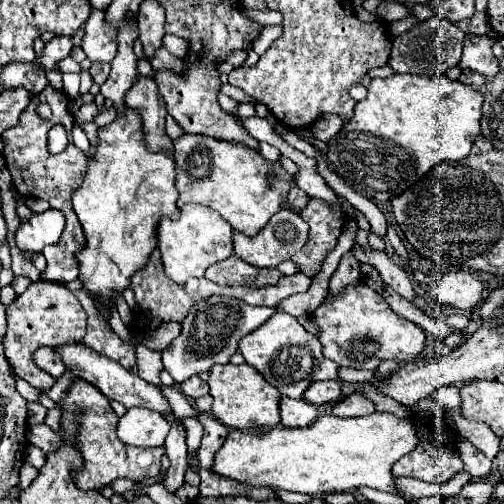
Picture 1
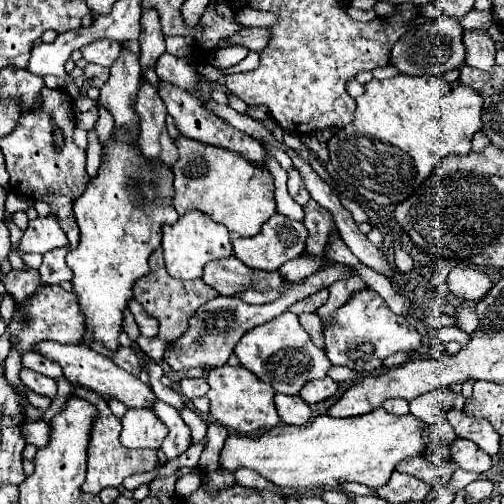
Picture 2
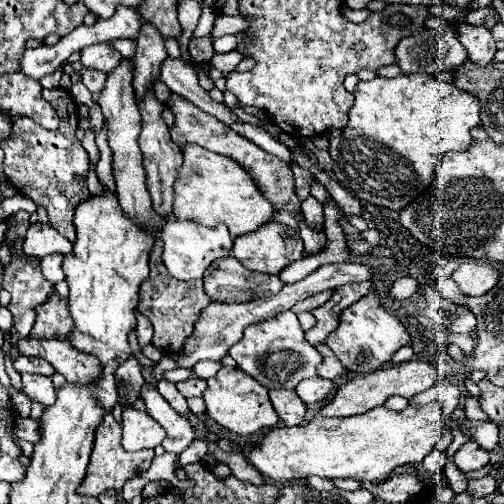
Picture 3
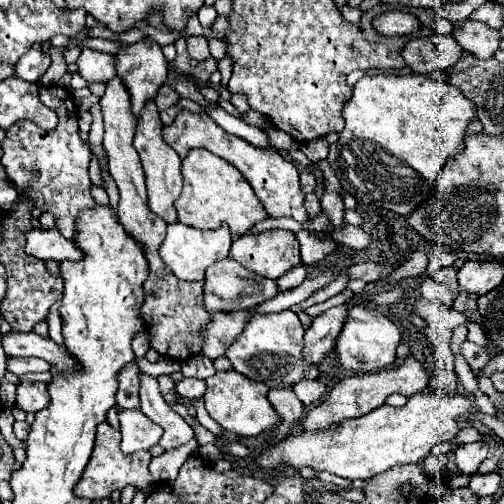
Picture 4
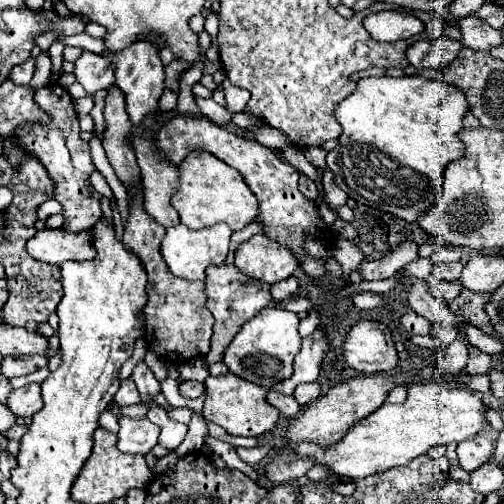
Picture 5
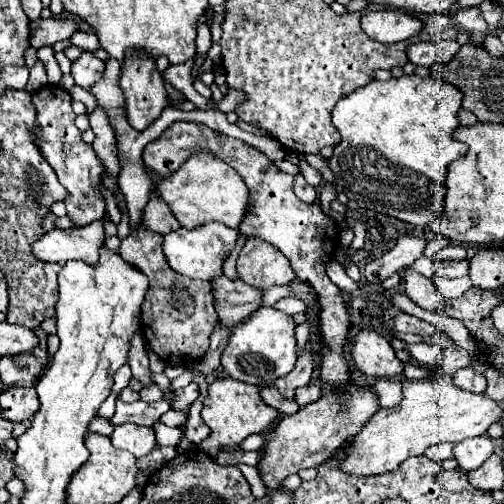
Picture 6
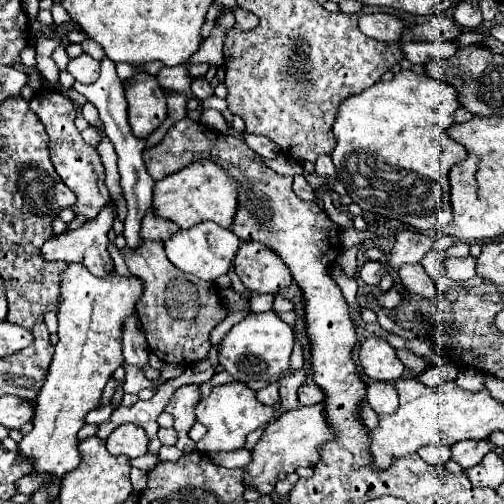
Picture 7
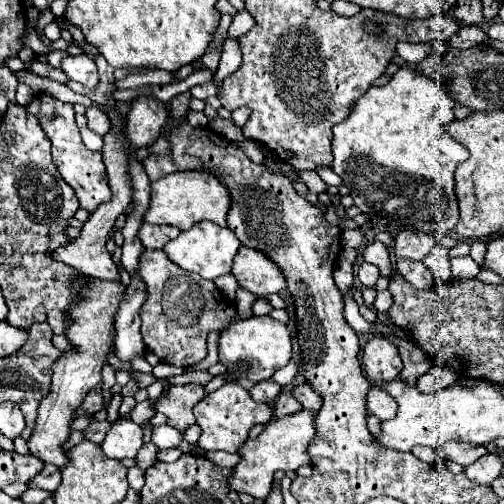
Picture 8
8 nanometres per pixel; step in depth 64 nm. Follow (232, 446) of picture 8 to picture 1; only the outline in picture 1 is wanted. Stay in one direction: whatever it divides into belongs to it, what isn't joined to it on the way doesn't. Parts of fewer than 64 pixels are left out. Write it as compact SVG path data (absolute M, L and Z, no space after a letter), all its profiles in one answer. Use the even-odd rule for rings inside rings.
M216 364L210 370L208 386L210 386L210 396L214 398L212 416L224 426L236 428L236 430L252 430L258 426L274 428L280 424L280 416L278 416L280 392L274 386L270 386L260 376L260 372L256 372L256 368L248 364L240 364L240 366Z

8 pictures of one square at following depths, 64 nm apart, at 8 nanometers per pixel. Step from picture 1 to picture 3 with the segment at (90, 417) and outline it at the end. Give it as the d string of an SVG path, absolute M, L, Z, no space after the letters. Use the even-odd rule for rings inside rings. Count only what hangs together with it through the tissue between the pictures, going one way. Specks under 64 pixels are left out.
M110 412L104 414L104 420L102 424L98 426L96 430L96 442L94 442L94 450L92 450L92 456L90 456L90 464L88 464L88 470L86 470L86 478L82 480L78 492L84 494L84 496L100 496L102 492L114 488L122 488L126 480L134 478L140 474L140 470L148 470L152 458L154 458L154 452L152 450L146 450L146 452L126 452L120 444L120 438L122 438L122 426L112 418Z

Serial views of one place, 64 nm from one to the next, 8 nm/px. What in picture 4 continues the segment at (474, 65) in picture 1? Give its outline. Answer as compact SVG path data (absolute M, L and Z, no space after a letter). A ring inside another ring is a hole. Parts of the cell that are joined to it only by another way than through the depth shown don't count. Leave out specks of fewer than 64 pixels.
M470 18L454 24L454 38L466 52L470 52L482 60L492 58L502 40L498 30L490 28L484 22L476 22Z

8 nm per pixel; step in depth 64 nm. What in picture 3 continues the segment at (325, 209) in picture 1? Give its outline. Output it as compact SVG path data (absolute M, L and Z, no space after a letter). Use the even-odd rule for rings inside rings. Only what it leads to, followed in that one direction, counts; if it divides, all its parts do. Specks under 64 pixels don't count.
M308 196L304 202L302 202L302 214L304 214L304 220L310 228L318 228L322 230L322 224L324 224L324 214L322 214L322 202L318 202L314 196Z

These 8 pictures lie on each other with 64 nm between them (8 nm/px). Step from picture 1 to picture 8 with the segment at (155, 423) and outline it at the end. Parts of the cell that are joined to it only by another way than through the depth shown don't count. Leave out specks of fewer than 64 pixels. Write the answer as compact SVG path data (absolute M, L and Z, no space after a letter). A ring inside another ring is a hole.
M120 420L112 424L112 430L106 434L104 442L100 444L102 452L108 458L134 458L138 448L142 446L142 428L132 424L132 420Z

